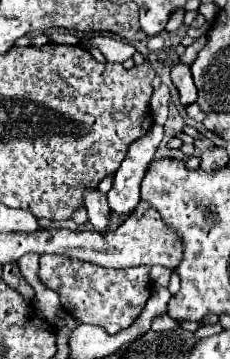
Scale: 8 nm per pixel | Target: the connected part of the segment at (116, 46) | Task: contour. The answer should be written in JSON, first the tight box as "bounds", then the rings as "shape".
{"bounds":[90,34,136,64],"shape":[[[102,34],[94,36],[94,38],[90,40],[90,44],[94,44],[94,46],[104,54],[106,62],[120,62],[120,64],[122,64],[124,60],[132,58],[132,54],[136,52],[132,44],[128,44],[128,42],[120,40],[120,38],[102,36]]]}

